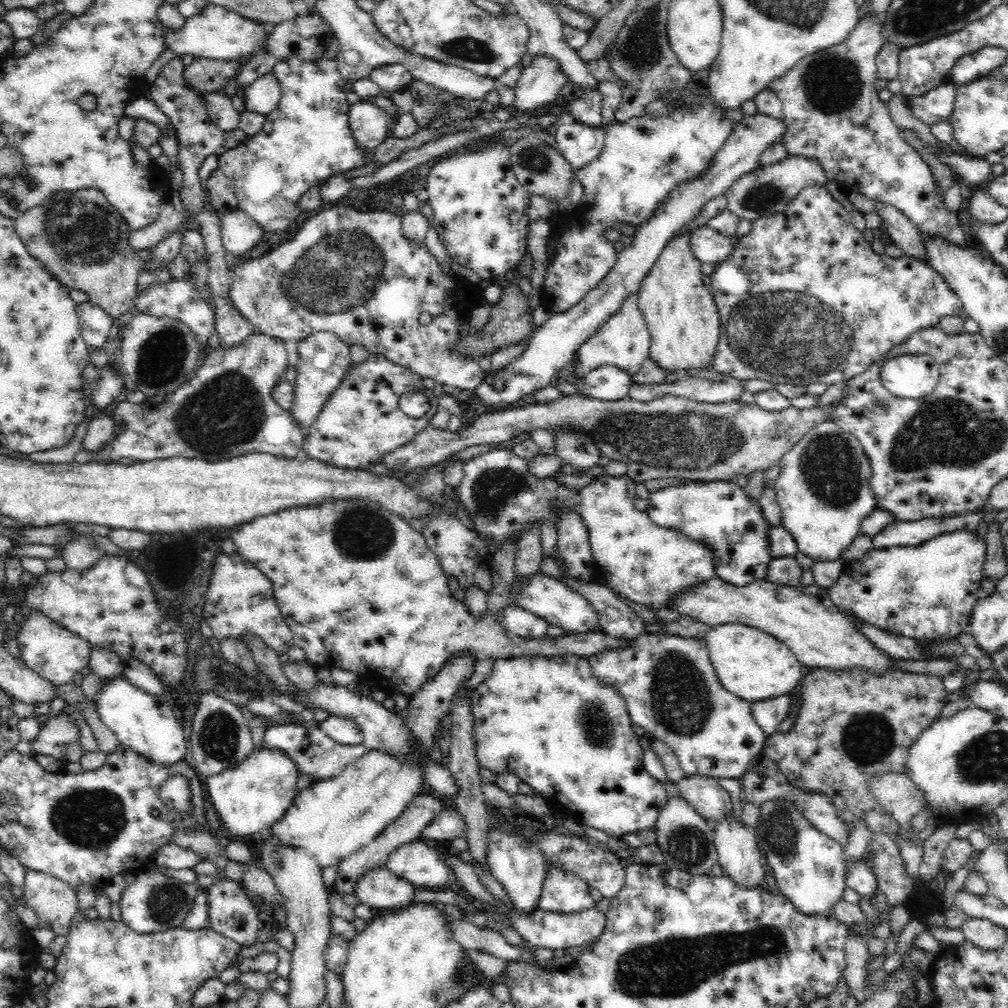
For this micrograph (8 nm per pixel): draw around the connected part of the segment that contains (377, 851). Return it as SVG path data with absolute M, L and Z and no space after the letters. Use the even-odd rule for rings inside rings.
M420 794L415 796L400 813L400 816L392 824L389 824L374 840L366 844L359 851L352 852L344 861L341 861L338 868L338 876L335 878L332 888L338 892L340 896L346 894L355 894L355 886L365 873L371 869L381 869L385 867L390 854L403 844L408 844L412 840L420 838L422 831L436 818L436 815L446 808L448 803L443 801L441 797L432 794Z

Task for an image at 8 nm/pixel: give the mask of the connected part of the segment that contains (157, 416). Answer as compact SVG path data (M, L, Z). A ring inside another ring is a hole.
M254 329L241 343L246 350L232 350L232 347L222 349L220 346L210 348L204 364L174 392L147 397L142 404L132 404L123 398L117 401L111 417L114 418L116 430L120 422L126 422L126 428L114 442L103 446L102 456L114 463L118 463L120 458L132 458L136 463L141 463L164 460L168 457L187 457L217 463L251 452L273 454L286 459L301 454L305 439L302 428L292 419L292 413L280 408L271 395L272 388L283 378L285 368L289 364L286 359L285 341L262 335Z

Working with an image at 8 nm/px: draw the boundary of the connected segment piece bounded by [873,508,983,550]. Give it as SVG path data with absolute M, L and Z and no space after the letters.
M983 508L975 513L965 513L964 516L959 517L896 521L873 537L873 548L884 550L890 547L915 547L946 532L959 530L975 532L982 517Z

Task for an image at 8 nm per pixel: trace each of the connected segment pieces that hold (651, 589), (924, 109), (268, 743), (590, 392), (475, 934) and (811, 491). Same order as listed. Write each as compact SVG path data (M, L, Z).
M628 474L614 477L599 475L594 480L580 489L580 500L577 510L589 532L589 543L594 562L602 568L604 574L610 574L612 578L606 578L610 590L624 594L624 598L642 604L642 606L656 606L664 608L668 606L668 600L676 592L691 590L697 583L705 583L715 576L716 566L713 562L713 550L703 544L689 539L688 536L669 528L654 524L647 511L638 511L634 508L634 499L637 483Z
M948 82L934 88L924 96L904 96L903 102L915 119L930 129L936 124L949 122L954 113L957 84Z
M287 724L280 729L269 729L265 732L263 746L270 751L282 751L293 759L300 774L309 774L312 782L328 780L339 775L356 759L367 754L368 749L362 745L343 745L326 736L317 726L300 727Z
M604 365L576 382L581 395L598 400L620 400L628 395L632 378L618 367Z
M462 919L452 920L450 925L452 936L463 949L487 952L500 960L521 959L519 947L510 945L492 929L479 928Z
M824 421L805 433L785 453L778 465L779 475L773 486L774 496L782 509L781 526L794 537L797 552L809 556L813 562L840 559L844 549L859 535L861 522L876 510L876 501L869 486L872 467L861 442L853 434L841 429L835 421Z

